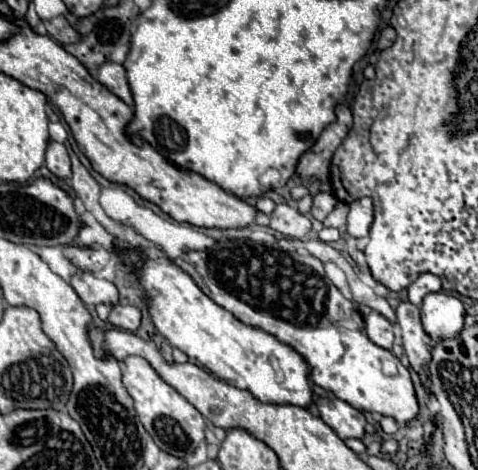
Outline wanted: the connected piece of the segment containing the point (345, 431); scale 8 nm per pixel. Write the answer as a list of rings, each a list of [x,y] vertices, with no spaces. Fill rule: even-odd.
[[[336,397],[328,399],[316,399],[318,415],[326,425],[330,425],[338,437],[342,439],[362,439],[364,437],[364,425],[366,417],[362,411],[354,409],[346,401],[340,401]]]

